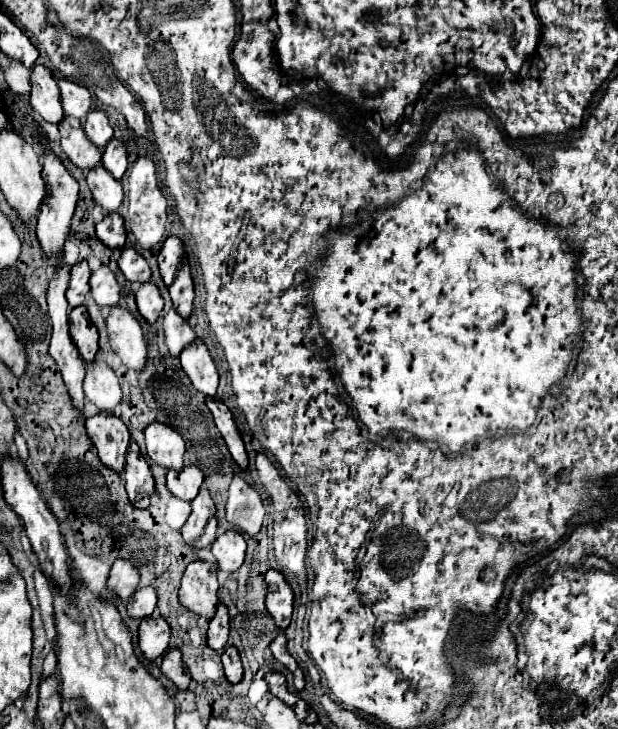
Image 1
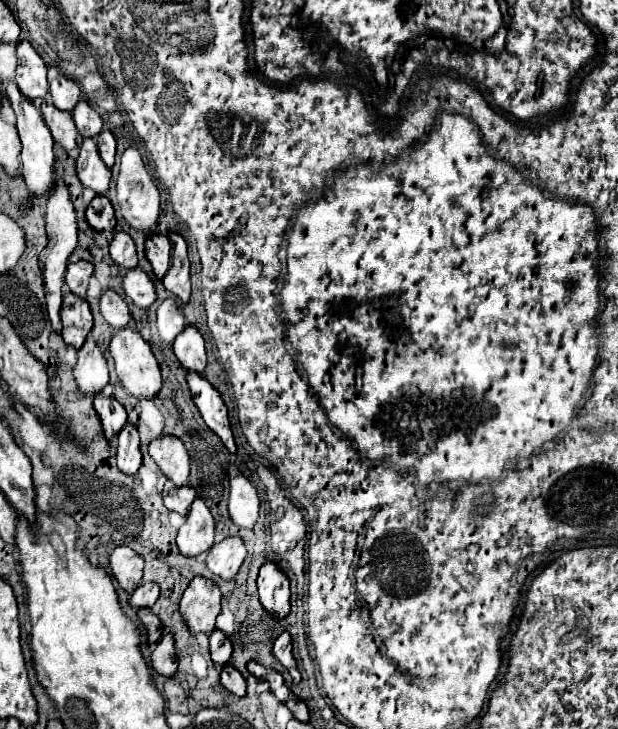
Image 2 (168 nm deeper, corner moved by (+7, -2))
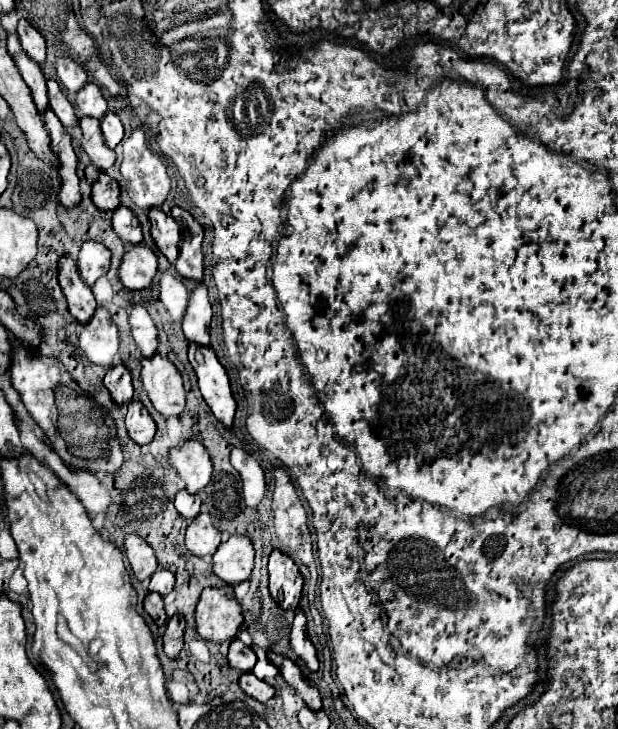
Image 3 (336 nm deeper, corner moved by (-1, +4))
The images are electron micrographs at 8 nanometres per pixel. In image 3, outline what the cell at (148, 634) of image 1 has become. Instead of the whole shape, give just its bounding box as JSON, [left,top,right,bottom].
[143,593,167,625]

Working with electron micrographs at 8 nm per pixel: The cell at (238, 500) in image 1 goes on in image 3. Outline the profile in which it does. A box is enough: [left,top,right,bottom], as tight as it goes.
[231,447,265,509]

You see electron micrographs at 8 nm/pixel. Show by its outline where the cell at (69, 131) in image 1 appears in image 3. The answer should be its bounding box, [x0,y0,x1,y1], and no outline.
[47,81,79,127]

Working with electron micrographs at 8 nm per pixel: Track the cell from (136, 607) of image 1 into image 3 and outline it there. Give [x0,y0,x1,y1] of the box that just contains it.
[149,569,175,595]

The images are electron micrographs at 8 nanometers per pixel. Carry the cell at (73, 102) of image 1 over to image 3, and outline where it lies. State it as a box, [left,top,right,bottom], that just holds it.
[55,55,87,95]

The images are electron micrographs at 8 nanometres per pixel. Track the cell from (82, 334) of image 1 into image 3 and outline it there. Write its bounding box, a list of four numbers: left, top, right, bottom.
[59,255,97,323]

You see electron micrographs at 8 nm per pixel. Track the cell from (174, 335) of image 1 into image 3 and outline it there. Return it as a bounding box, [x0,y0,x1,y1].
[159,271,189,319]

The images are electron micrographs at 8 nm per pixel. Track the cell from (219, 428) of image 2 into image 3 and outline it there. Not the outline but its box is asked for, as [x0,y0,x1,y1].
[189,343,235,427]

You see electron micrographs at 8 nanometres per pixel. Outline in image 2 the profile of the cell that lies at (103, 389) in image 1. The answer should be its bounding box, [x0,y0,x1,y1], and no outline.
[75,337,109,395]

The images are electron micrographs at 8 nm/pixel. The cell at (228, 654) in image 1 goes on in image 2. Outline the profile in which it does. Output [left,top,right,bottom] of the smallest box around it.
[221,663,245,697]

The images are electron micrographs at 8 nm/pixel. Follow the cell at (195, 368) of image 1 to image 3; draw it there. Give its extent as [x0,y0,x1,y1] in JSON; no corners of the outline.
[183,283,211,345]

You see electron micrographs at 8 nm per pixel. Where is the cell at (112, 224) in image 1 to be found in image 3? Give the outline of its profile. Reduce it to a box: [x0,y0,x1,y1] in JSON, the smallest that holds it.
[93,171,119,211]

